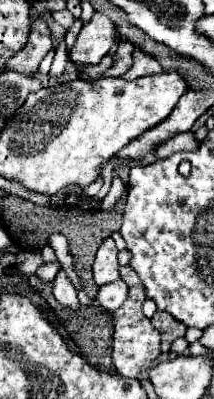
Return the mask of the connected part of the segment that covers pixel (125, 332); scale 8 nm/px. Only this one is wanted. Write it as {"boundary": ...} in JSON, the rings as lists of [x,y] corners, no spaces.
{"boundary":[[[130,265],[120,267],[120,275],[128,283],[130,289],[128,289],[128,299],[124,301],[124,305],[114,311],[114,343],[112,343],[114,351],[112,351],[112,361],[114,361],[114,367],[118,369],[120,375],[138,379],[142,369],[148,369],[148,365],[162,353],[160,351],[160,335],[156,333],[156,329],[152,329],[150,319],[142,313],[142,303],[146,299],[146,293],[144,293],[144,285],[140,285],[140,277],[136,277],[136,273],[134,273],[134,269]]]}

